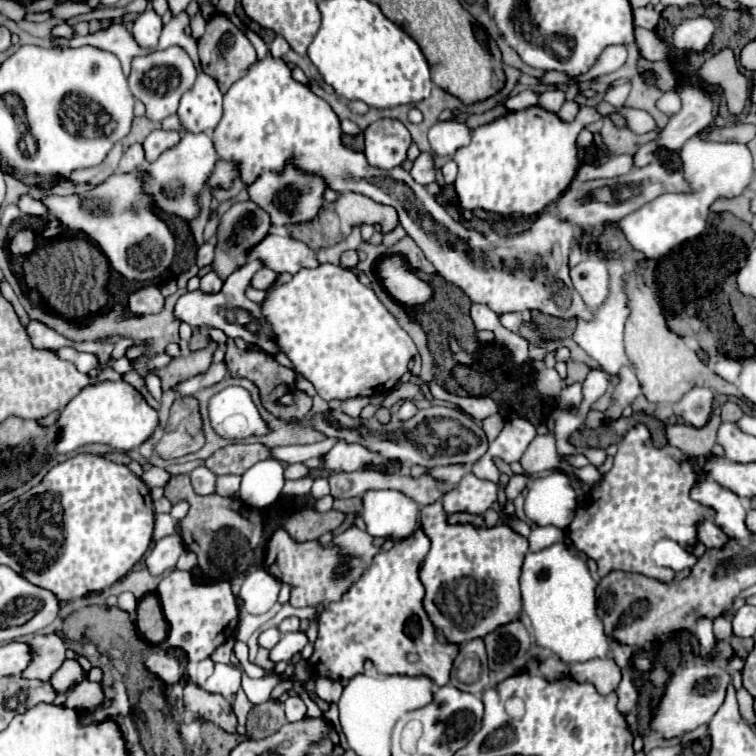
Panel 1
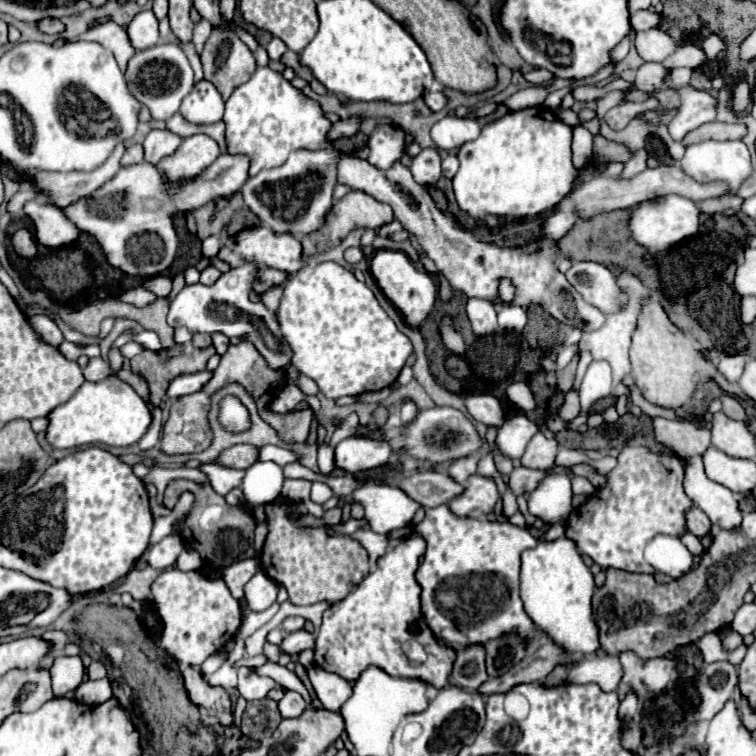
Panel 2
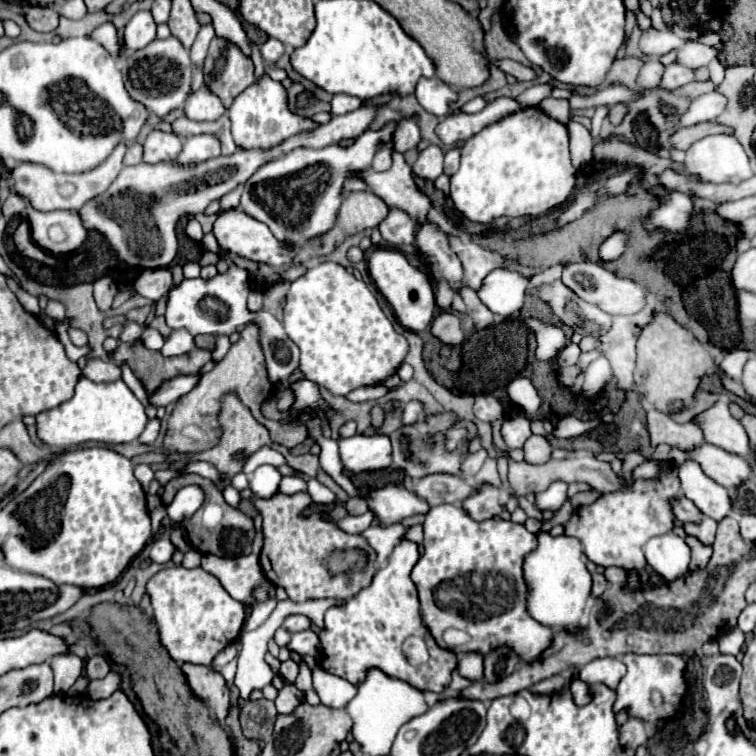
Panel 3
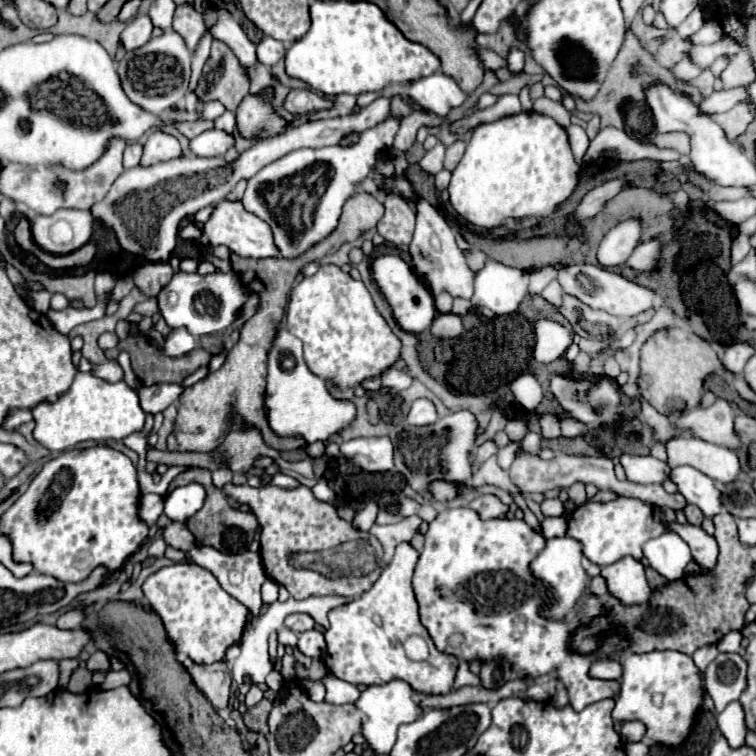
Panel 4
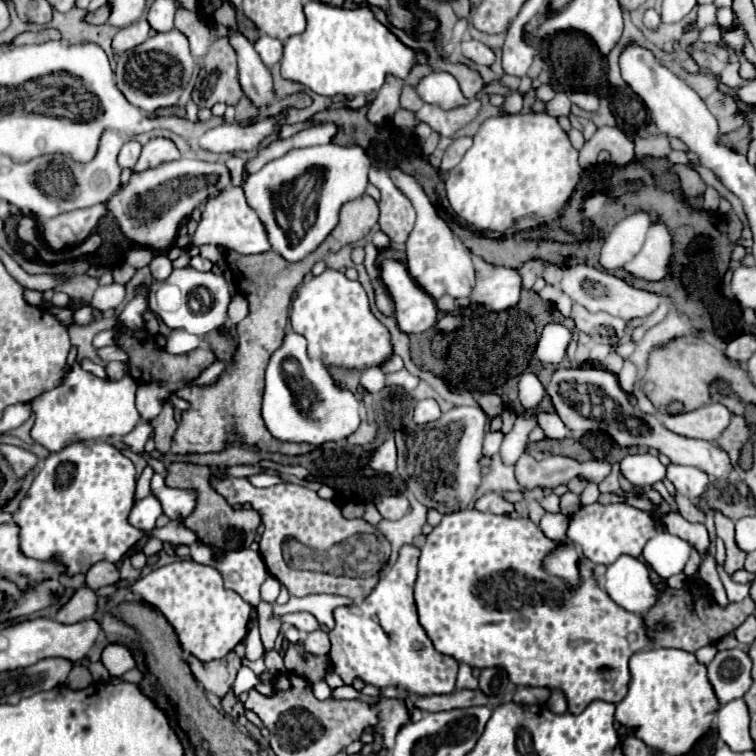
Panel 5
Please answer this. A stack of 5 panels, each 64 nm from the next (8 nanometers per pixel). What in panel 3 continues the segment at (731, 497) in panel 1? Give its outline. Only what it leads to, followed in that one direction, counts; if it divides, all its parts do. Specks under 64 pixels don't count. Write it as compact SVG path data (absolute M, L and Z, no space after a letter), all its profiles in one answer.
M686 460L678 466L678 476L682 482L682 492L688 500L692 500L708 518L720 522L732 512L730 494L724 486L716 484L708 478L700 464L694 460Z

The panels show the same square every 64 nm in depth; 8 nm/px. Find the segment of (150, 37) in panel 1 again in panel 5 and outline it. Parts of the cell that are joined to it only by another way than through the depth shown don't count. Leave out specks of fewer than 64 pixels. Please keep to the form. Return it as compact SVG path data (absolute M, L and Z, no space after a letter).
M140 18L138 22L134 22L134 24L122 28L122 30L114 36L112 48L114 48L114 52L118 52L118 54L120 54L120 52L126 52L126 50L132 50L132 48L140 46L148 36L150 36L150 24L148 24L146 18Z

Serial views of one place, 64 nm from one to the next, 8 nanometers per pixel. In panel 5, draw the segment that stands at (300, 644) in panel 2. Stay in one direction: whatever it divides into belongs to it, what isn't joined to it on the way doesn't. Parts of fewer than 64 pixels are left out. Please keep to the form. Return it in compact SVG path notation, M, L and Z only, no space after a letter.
M314 630L304 638L302 648L304 648L304 652L308 652L312 656L320 656L320 654L328 654L328 644L330 644L328 634L324 630Z

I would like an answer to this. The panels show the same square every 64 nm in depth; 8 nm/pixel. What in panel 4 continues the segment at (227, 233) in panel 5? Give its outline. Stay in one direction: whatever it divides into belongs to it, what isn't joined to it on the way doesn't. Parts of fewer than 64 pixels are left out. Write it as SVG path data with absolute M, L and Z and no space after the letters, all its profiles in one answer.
M228 200L218 202L210 220L204 224L202 238L198 242L200 244L208 242L210 246L220 246L220 244L228 246L234 254L244 258L280 258L270 226L264 224L258 216L252 216L250 212L246 212L240 202L228 202Z

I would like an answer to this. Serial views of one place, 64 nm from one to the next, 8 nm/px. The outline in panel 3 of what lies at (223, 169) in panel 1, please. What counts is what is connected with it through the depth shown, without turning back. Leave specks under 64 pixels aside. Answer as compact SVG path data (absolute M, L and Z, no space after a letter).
M364 104L354 112L334 116L328 124L320 124L316 132L292 136L292 140L286 140L284 144L280 144L280 148L272 148L272 152L236 150L230 156L216 156L212 160L206 160L204 164L196 164L196 168L176 168L176 164L170 162L142 162L136 166L124 166L118 178L108 186L108 190L94 200L88 200L88 204L78 210L78 216L82 220L82 226L86 230L100 232L106 238L108 246L116 252L118 260L126 262L128 266L140 270L168 268L178 252L176 222L180 216L204 212L212 200L220 200L238 184L244 184L262 164L290 152L292 148L324 148L340 142L342 138L358 138L368 128L376 112L378 106Z

